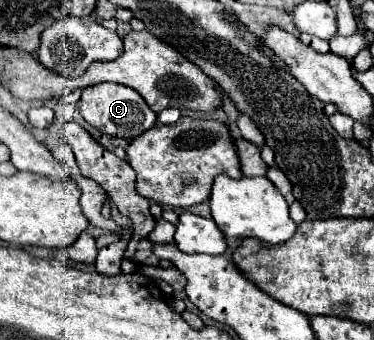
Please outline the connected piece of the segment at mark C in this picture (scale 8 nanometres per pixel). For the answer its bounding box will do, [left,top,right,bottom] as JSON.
[78,82,156,140]

